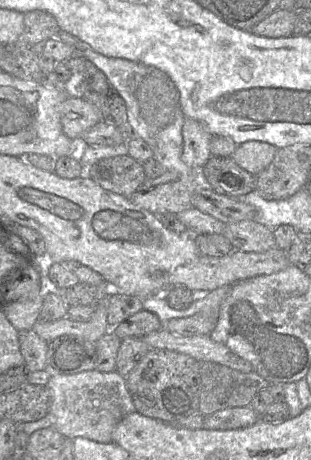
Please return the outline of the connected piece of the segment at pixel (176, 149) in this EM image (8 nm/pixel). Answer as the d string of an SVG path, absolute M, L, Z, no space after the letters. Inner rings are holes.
M79 41L77 54L81 54L91 61L106 75L111 87L118 92L125 102L128 120L135 137L143 139L151 147L154 153L153 158L166 171L175 171L192 176L198 189L212 190L211 184L201 169L192 169L182 161L182 129L186 117L181 107L179 90L172 78L155 67L100 54L81 41Z

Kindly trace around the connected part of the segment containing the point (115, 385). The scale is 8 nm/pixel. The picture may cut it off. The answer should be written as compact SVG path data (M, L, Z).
M93 369L78 374L53 373L47 387L51 396L50 415L54 418L54 427L66 438L87 438L100 443L111 443L117 424L128 414L135 412L132 397L127 388L126 377L116 371L101 372Z

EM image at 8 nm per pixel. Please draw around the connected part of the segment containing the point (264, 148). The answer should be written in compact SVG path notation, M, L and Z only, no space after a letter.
M248 141L238 145L231 158L241 168L257 176L270 165L277 150L266 142Z

